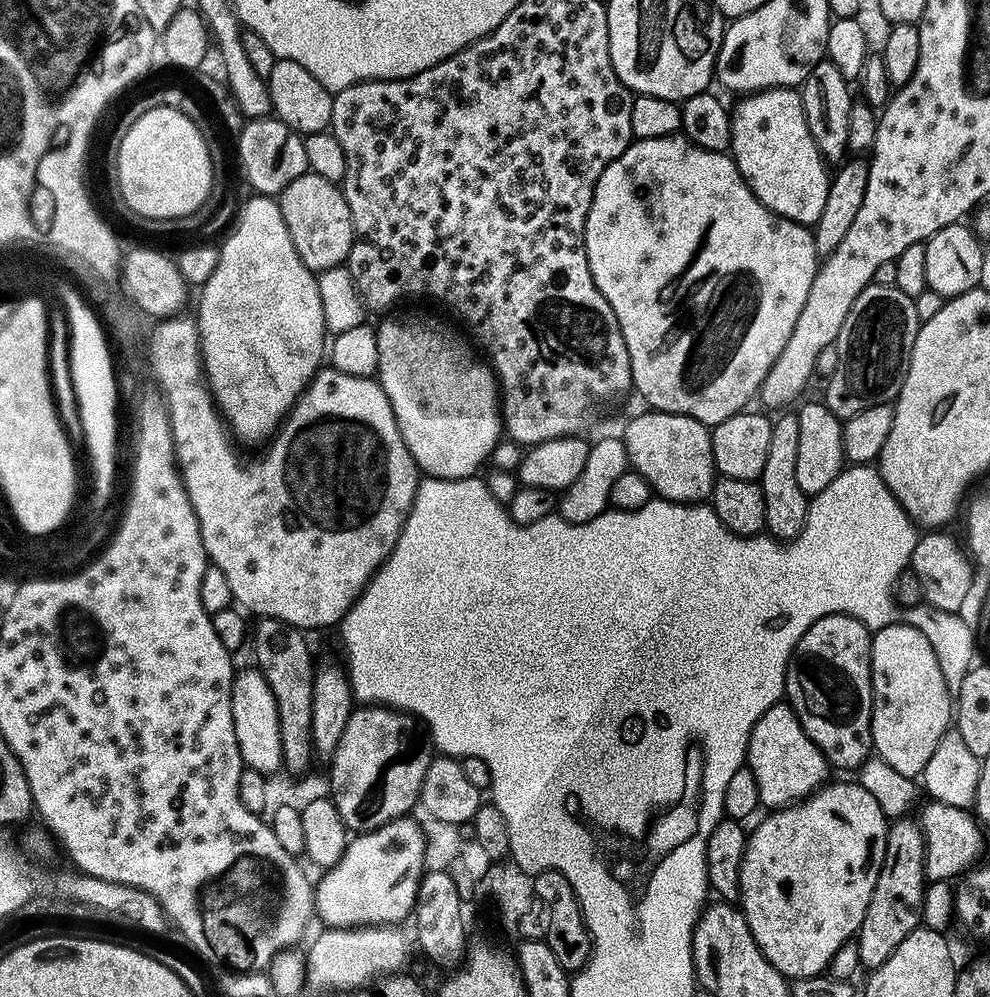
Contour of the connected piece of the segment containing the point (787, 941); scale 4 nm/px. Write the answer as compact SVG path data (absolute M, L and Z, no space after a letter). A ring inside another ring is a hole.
M852 782L852 784L832 783L825 783L798 804L790 804L786 808L769 811L768 817L756 829L751 829L740 867L740 898L738 904L750 926L750 934L754 934L754 942L758 942L762 954L766 954L768 961L785 978L792 980L805 980L811 976L821 975L834 958L834 954L838 954L840 947L849 943L859 932L860 923L870 906L870 898L874 894L874 886L878 882L878 874L882 870L882 862L886 854L886 838L888 837L890 820L889 817L884 815L882 806L878 806L878 801L868 791L862 790L859 782Z

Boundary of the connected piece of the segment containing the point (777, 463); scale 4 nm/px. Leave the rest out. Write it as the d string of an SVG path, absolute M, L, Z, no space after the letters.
M788 410L781 416L784 417L782 417L780 421L777 419L772 425L770 450L766 453L766 466L762 470L758 483L762 494L766 498L766 518L764 519L764 526L767 535L771 536L774 540L791 542L795 540L804 529L804 523L808 517L810 497L802 490L802 486L798 486L798 418L796 417L796 412Z

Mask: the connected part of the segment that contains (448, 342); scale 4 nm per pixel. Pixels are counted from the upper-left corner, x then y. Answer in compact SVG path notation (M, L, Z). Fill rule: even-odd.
M388 320L384 325L379 325L376 333L378 338L378 366L380 367L378 379L382 390L386 390L386 398L390 398L390 406L394 410L394 418L398 422L398 430L402 434L402 442L406 442L406 450L414 458L417 469L425 477L434 480L466 480L477 475L476 472L488 460L488 455L496 448L500 436L502 440L502 421L500 418L500 390L495 372L487 363L478 361L472 357L468 344L459 340L444 324L435 324L432 320Z

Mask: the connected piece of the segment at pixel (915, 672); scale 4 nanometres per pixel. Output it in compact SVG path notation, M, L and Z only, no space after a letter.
M903 622L887 624L884 628L875 629L872 637L872 747L875 755L881 756L886 762L890 762L890 766L894 766L894 770L898 770L898 774L906 774L913 778L919 777L930 760L930 756L934 754L939 740L944 732L950 728L953 720L954 696L946 686L946 678L942 678L942 666L938 666L938 658L925 636L918 629L911 628L909 624Z

